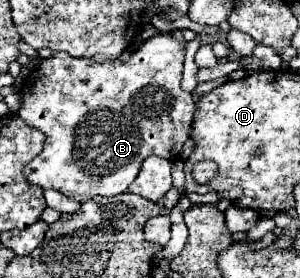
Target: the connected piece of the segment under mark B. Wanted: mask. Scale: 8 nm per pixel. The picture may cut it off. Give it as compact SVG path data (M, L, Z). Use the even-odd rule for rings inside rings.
M160 34L138 48L128 62L94 62L94 58L74 58L66 52L54 52L52 58L42 60L26 78L22 108L18 110L18 116L28 126L36 126L46 136L44 150L24 166L26 182L42 190L58 190L70 200L86 202L98 194L124 194L150 154L176 160L190 136L190 124L196 112L192 96L180 88L184 54L186 46L174 34Z

